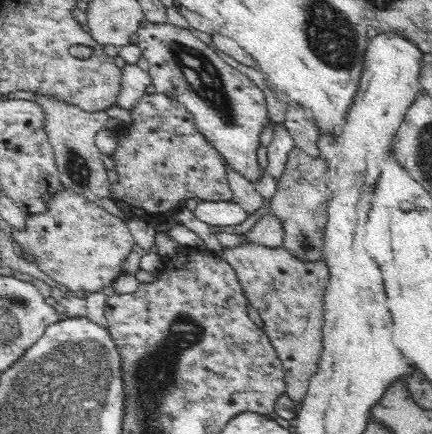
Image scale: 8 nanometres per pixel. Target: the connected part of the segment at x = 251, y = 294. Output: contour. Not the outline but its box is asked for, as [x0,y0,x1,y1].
[222,242,328,402]

